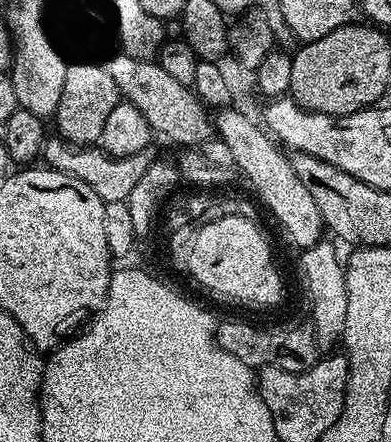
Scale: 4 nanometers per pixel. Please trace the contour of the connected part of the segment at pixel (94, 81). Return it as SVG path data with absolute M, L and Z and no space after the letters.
M79 59L83 61L71 61L65 71L65 81L61 92L60 102L53 114L53 121L59 128L58 136L68 145L76 147L91 147L100 140L105 126L105 119L112 114L121 98L117 83L105 71L101 63L91 59Z

